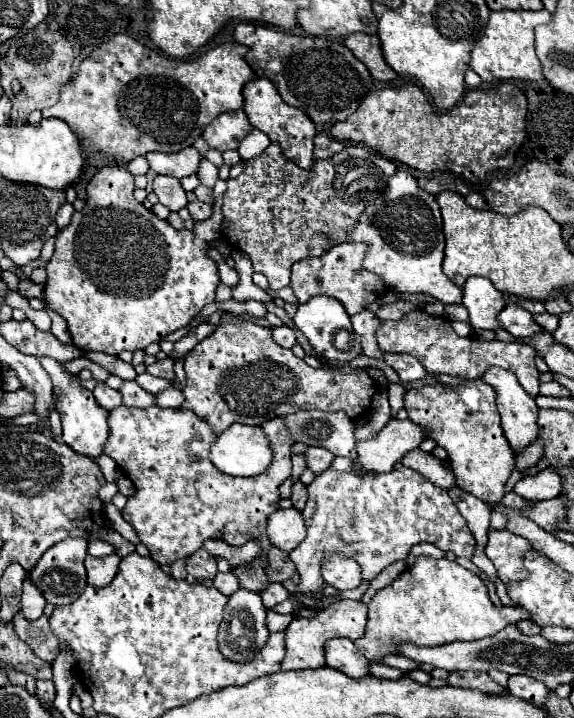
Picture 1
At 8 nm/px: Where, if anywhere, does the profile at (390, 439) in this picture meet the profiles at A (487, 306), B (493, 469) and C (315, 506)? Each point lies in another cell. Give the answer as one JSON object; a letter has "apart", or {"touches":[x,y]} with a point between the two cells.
{"A":"apart","B":{"touches":[419,426]},"C":{"touches":[371,472]}}

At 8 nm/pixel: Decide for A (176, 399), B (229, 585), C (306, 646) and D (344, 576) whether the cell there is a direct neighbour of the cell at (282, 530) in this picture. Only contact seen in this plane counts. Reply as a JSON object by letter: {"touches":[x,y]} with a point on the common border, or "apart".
{"A":"apart","B":"apart","C":"apart","D":"apart"}

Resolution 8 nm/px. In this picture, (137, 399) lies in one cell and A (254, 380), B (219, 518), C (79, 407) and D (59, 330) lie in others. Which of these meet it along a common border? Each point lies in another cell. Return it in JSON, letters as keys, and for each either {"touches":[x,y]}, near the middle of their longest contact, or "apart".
{"A":"apart","B":{"touches":[138,407]},"C":"apart","D":"apart"}

